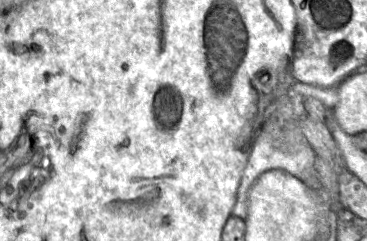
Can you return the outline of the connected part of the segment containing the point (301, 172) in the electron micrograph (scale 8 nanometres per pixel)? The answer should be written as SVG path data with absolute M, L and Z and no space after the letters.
M260 131L253 147L250 150L247 164L244 168L240 185L237 191L237 202L232 211L232 216L238 216L245 219L248 212L248 196L250 189L256 179L264 172L271 170L281 170L291 174L292 176L300 179L306 185L316 190L326 190L321 179L317 175L315 169L315 154L312 148L307 144L305 147L298 147L295 151L280 151L273 146L271 138L267 133Z

